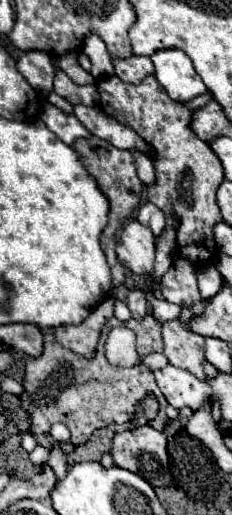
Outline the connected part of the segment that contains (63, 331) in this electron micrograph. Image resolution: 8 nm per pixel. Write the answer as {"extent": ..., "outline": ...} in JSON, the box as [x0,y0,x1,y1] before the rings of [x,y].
{"extent":[55,299,113,357],"outline":[[[105,299],[99,307],[93,309],[93,313],[83,323],[57,327],[55,337],[63,347],[83,357],[93,357],[101,327],[109,317],[113,317],[113,299]]]}

